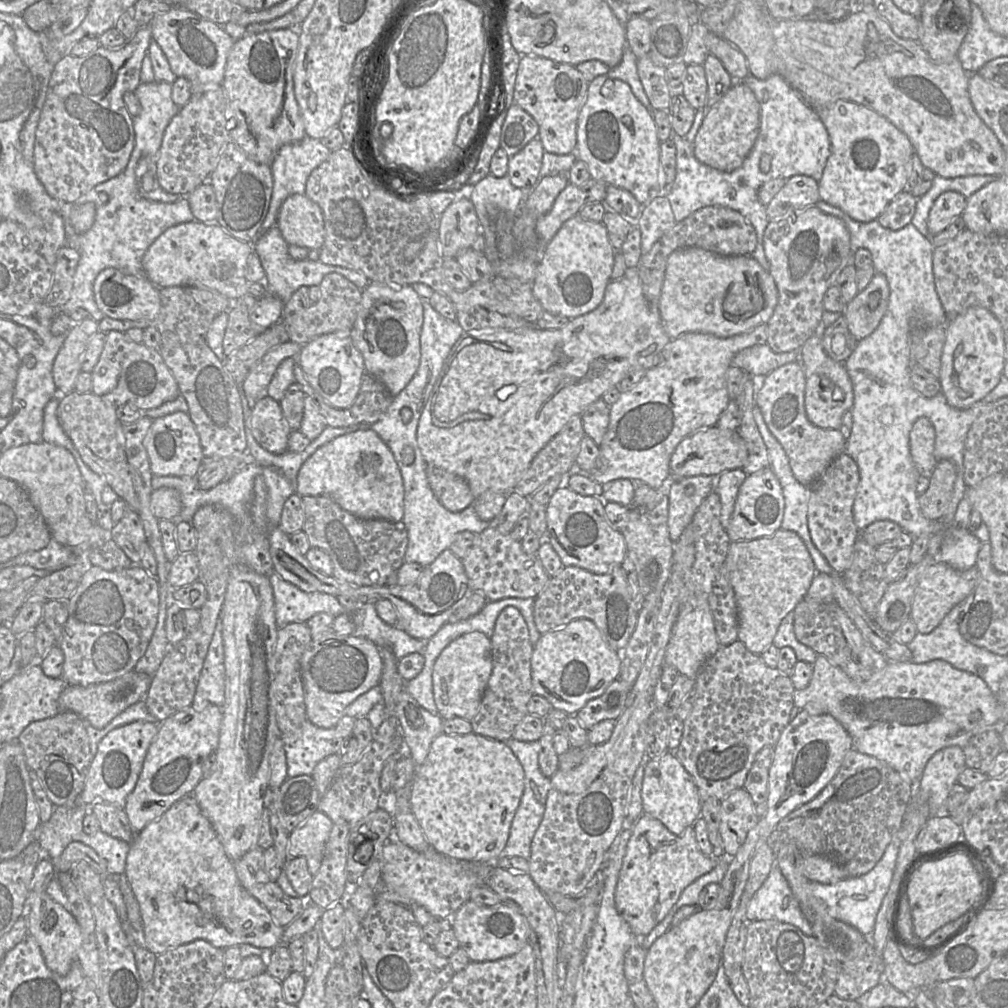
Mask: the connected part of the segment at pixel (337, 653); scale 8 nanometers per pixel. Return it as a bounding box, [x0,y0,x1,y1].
[301,632,383,728]

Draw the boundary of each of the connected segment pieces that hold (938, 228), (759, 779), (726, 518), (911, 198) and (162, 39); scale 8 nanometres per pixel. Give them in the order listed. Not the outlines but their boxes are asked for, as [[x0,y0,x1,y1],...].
[[928,191,967,236],[743,745,774,817],[715,469,748,530],[877,190,917,230],[149,6,236,95]]

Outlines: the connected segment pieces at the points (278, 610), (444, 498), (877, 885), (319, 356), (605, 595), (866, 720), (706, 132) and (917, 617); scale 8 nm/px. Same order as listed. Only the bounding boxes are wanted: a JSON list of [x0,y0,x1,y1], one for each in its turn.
[[269,573,346,627],[426,464,475,512],[811,833,900,936],[297,332,366,409],[533,565,638,651],[794,654,999,795],[693,82,760,172],[910,562,979,634]]

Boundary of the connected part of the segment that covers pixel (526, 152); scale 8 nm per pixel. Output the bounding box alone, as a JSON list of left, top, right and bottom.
[507,138,545,189]

